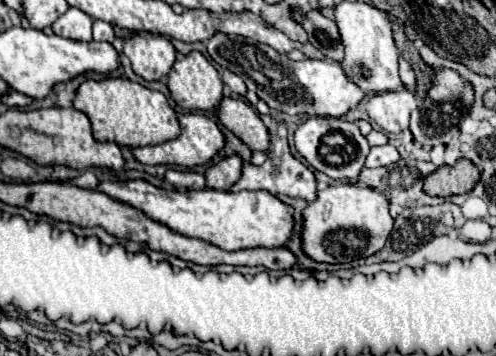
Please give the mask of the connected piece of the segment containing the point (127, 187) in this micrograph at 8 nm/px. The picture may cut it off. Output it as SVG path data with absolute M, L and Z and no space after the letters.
M146 180L100 182L96 188L114 200L140 208L146 216L166 224L184 236L208 240L224 250L240 248L282 248L294 232L294 208L278 200L274 194L258 192L224 192L224 190L162 190Z

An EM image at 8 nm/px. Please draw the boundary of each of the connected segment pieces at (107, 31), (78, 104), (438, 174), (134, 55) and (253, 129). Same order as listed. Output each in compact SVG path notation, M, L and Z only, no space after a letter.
M94 20L94 26L92 26L92 38L94 38L94 40L106 40L106 42L112 42L112 40L114 40L112 24L108 24L108 22L104 22L104 20Z
M104 78L86 80L76 92L74 108L84 112L94 130L98 142L116 142L118 146L138 148L150 144L162 144L180 136L180 126L176 112L170 108L164 94L148 90L142 84L130 82L126 78Z
M458 160L454 166L442 166L436 172L432 172L428 178L424 178L424 190L430 196L442 196L448 198L452 194L468 194L480 180L480 170L470 160Z
M132 34L124 38L124 54L130 58L134 72L144 80L164 80L176 60L170 40L158 34Z
M224 96L222 102L216 106L214 114L228 130L232 130L252 150L266 150L270 146L270 138L264 122L254 112L254 108L248 106L242 98Z

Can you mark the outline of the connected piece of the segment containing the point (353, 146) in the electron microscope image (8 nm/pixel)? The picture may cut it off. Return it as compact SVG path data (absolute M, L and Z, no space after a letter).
M308 118L296 128L294 140L296 150L308 160L308 164L330 178L356 178L362 172L364 160L370 152L370 144L360 134L358 126L346 122L344 118Z

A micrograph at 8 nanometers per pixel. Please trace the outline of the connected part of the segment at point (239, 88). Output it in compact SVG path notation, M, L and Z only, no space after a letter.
M224 70L224 72L222 72L222 80L224 80L224 84L226 84L234 94L246 96L246 84L244 84L244 80L242 80L238 74L234 74L234 72L230 72L230 70Z

